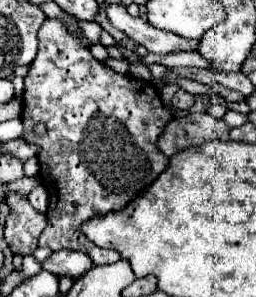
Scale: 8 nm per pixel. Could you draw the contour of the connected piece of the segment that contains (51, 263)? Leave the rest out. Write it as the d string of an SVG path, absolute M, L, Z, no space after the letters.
M57 250L47 260L43 260L41 266L43 266L43 270L47 270L51 274L63 274L63 276L69 276L69 278L75 280L81 274L85 274L93 266L93 262L83 252Z

